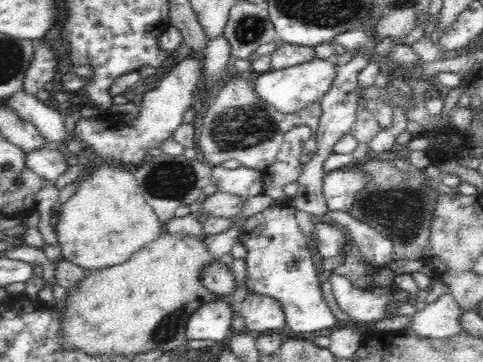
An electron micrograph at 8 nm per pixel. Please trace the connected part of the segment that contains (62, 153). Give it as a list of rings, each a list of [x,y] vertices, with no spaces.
[[[36,149],[26,152],[25,161],[30,170],[49,184],[69,169],[66,158],[68,153],[64,149]]]

